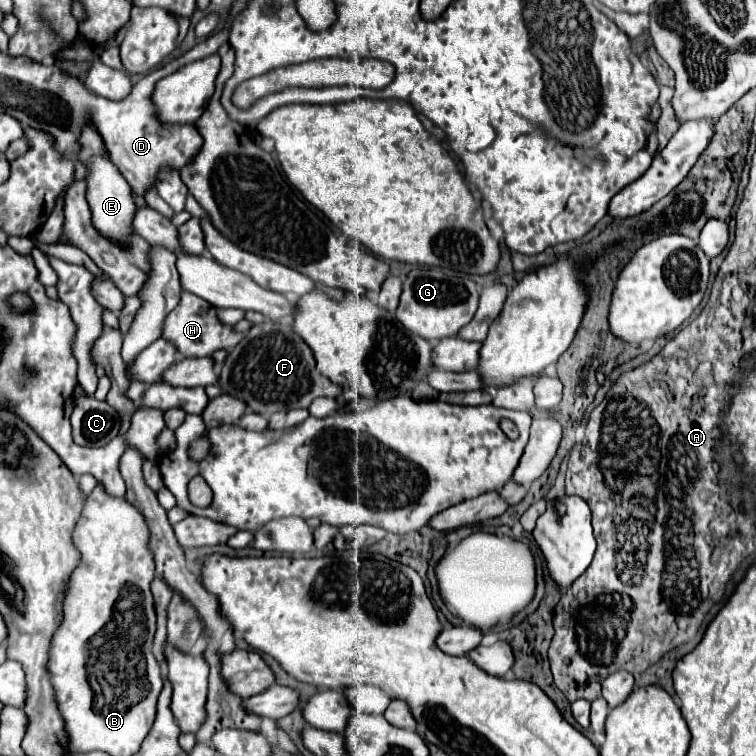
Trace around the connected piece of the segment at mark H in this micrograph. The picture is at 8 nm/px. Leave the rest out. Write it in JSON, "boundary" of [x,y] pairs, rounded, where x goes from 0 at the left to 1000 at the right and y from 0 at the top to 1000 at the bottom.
{"boundary":[[[242,385],[234,409],[229,409],[229,414],[224,414],[224,419],[218,419],[213,448],[224,451],[239,472],[276,472],[282,464],[308,462],[313,456],[313,451],[319,448],[319,440],[311,440],[306,433],[295,430],[287,422],[287,406],[276,403],[274,398],[269,398],[266,393],[261,393],[255,388]]]}

